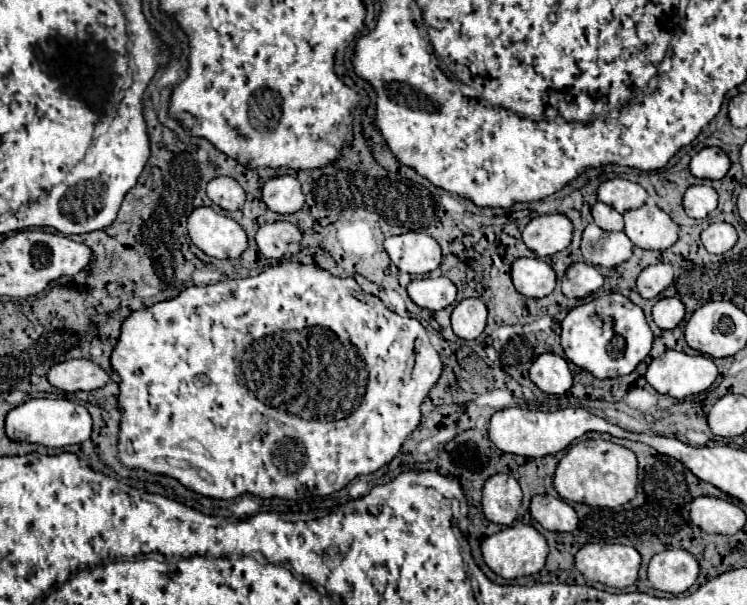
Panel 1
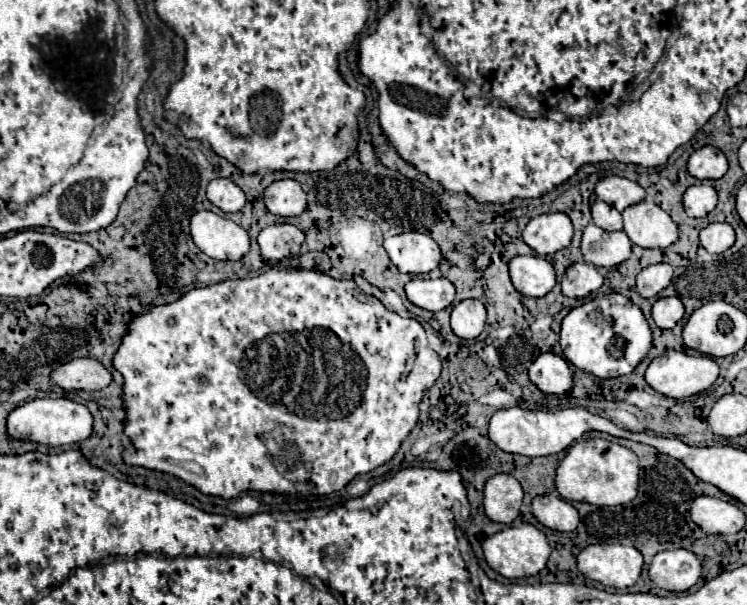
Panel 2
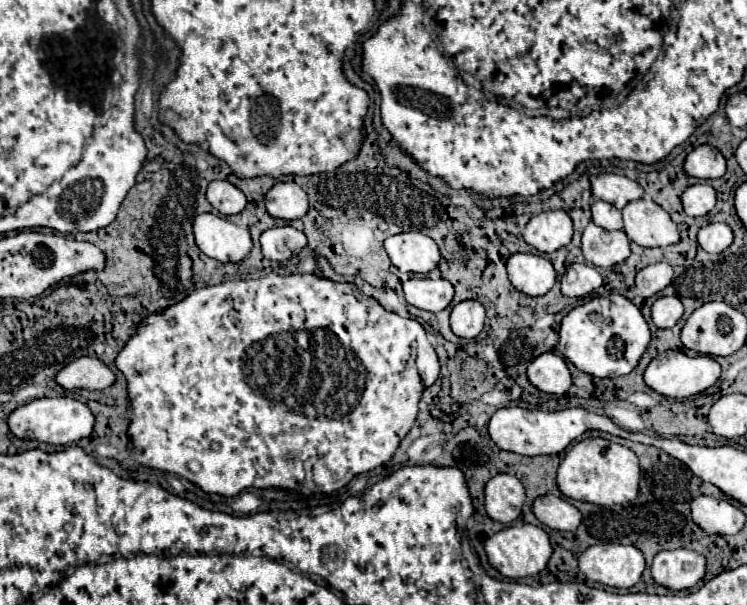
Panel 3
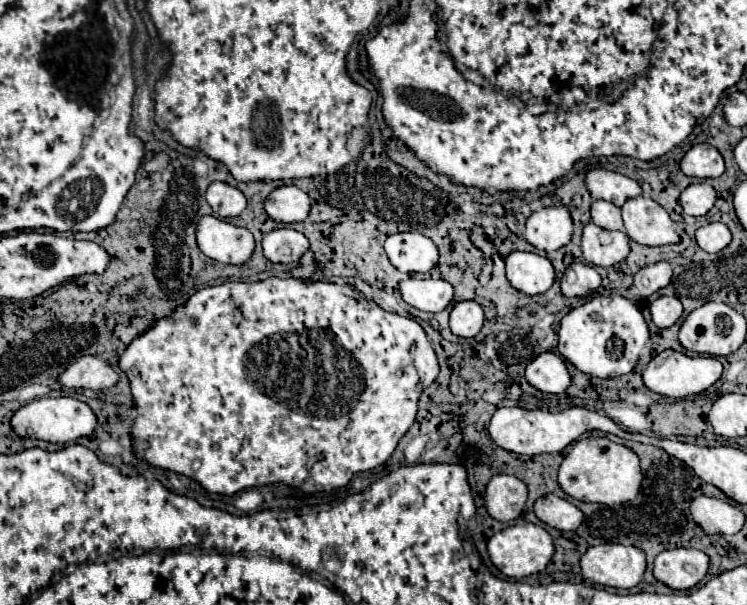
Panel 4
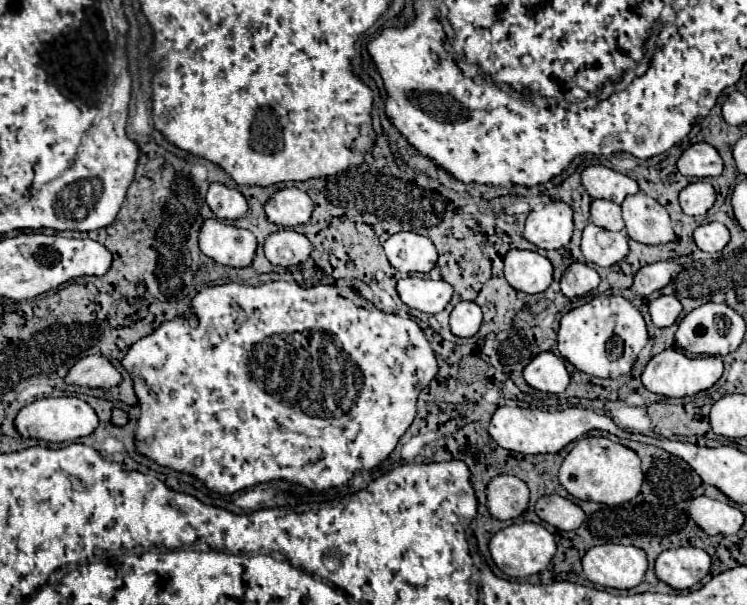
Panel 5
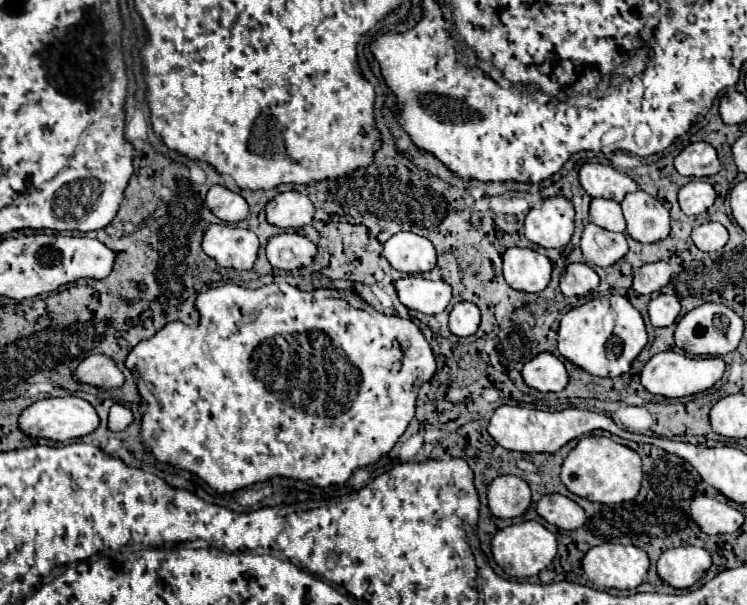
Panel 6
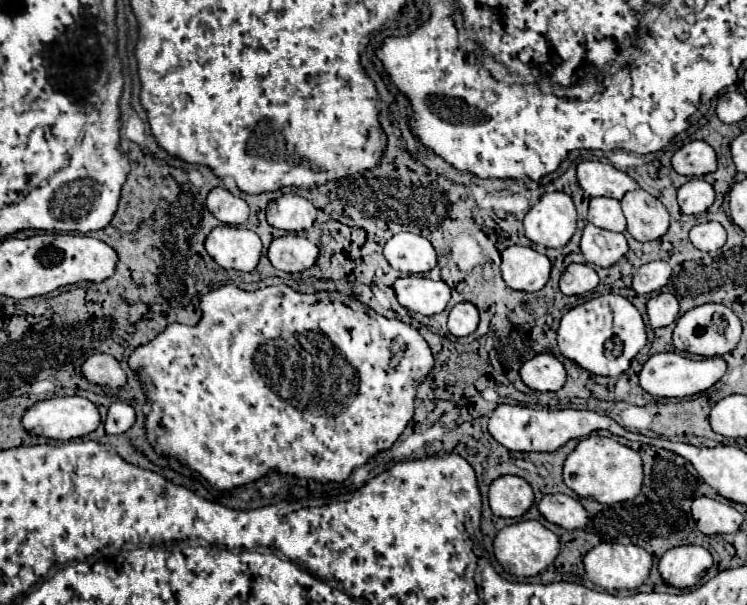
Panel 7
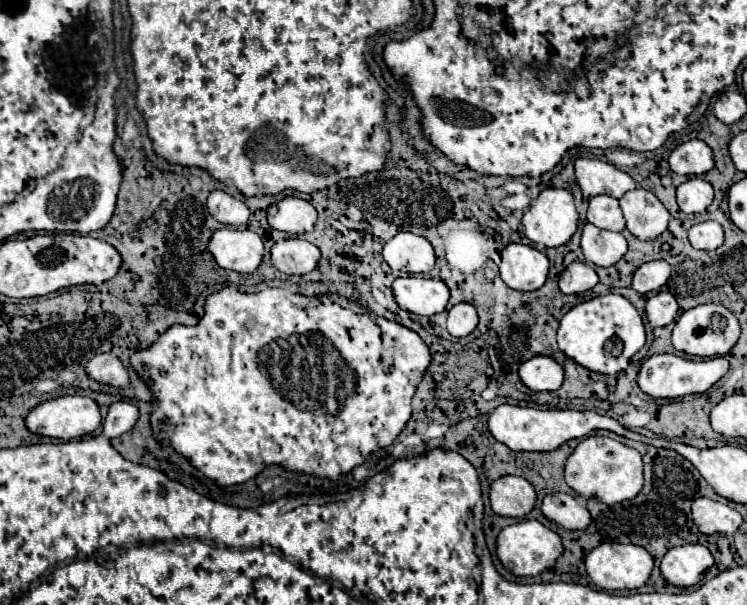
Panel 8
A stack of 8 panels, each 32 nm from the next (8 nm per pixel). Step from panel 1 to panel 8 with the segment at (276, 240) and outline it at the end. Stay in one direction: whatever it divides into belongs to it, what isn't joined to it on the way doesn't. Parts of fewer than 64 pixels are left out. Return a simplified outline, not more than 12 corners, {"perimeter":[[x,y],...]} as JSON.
{"perimeter":[[302,238],[272,246],[272,264],[288,276],[308,274],[318,246]]}

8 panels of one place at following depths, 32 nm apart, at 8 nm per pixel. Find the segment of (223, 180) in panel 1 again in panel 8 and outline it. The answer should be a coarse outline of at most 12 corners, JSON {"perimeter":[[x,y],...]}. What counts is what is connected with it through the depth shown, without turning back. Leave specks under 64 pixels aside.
{"perimeter":[[224,190],[208,196],[208,212],[224,226],[244,226],[248,206]]}

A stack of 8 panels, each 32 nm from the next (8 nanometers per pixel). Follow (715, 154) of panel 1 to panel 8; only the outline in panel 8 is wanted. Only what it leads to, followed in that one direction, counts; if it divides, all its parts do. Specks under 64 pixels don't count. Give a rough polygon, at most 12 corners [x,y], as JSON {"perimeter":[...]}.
{"perimeter":[[688,140],[670,154],[670,168],[702,176],[714,168],[714,152]]}

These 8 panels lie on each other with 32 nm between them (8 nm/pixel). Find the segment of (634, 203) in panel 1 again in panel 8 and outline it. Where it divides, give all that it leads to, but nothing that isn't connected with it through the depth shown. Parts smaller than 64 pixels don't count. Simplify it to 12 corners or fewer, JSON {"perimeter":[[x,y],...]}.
{"perimeter":[[578,158],[578,186],[586,198],[622,198],[636,182],[608,162]]}

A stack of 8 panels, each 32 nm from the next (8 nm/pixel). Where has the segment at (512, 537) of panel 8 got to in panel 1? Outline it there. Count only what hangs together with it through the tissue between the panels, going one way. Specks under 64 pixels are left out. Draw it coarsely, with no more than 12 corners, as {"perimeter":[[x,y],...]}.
{"perimeter":[[508,526],[482,542],[506,580],[536,574],[548,544],[536,528]]}

